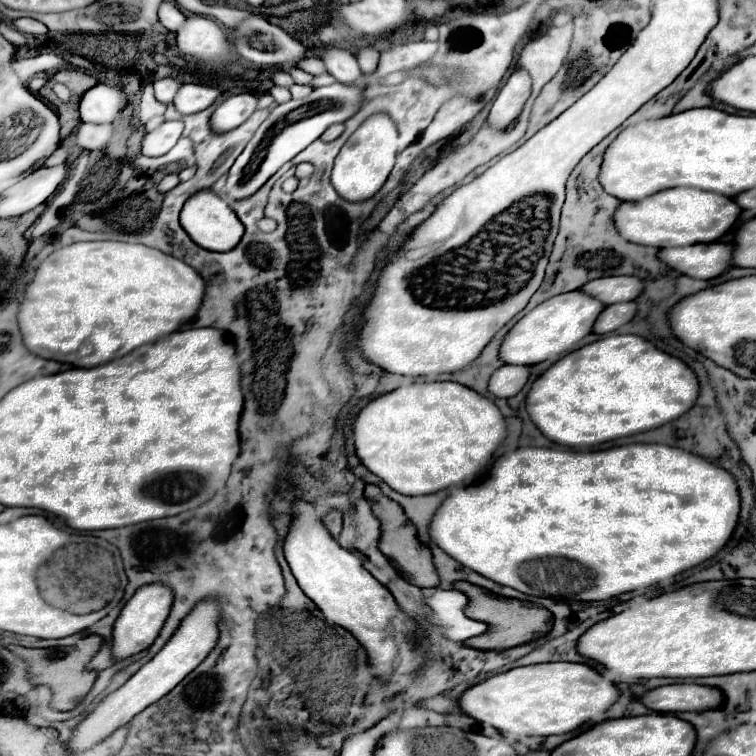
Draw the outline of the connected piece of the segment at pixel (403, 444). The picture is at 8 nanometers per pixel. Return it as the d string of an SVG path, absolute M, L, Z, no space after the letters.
M413 382L409 386L399 386L393 392L371 400L353 422L355 452L361 464L385 480L385 484L395 488L395 492L403 492L407 496L473 484L485 474L489 458L505 434L505 420L499 408L485 396L457 382Z

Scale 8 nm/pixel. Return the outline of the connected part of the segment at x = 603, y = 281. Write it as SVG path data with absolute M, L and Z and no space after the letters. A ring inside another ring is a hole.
M607 276L589 280L579 290L597 298L603 304L615 304L635 300L643 290L643 282L635 276Z

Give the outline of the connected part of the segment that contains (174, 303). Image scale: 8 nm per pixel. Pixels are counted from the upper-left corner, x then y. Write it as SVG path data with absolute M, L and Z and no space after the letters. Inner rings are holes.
M75 242L75 244L69 244L65 248L55 250L53 254L49 254L37 266L37 272L35 272L33 280L29 282L29 286L25 288L23 300L19 304L17 322L19 322L19 332L23 336L23 344L25 344L25 348L31 354L47 358L47 360L65 362L65 364L77 366L77 368L93 368L93 366L105 364L105 362L109 362L113 358L125 356L125 354L133 352L135 348L143 346L143 344L155 342L155 340L159 340L159 338L163 338L163 336L179 330L181 324L189 322L195 316L195 312L197 312L197 308L199 308L201 300L203 300L203 292L205 292L203 278L189 264L185 264L183 260L173 258L169 254L163 254L161 250L155 250L155 248L149 248L149 246L143 246L143 244L127 244L127 242Z

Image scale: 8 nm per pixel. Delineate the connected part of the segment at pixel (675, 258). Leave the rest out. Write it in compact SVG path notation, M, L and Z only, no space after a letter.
M727 242L693 244L687 248L663 248L657 252L659 260L669 268L689 276L711 280L731 268L733 246Z

